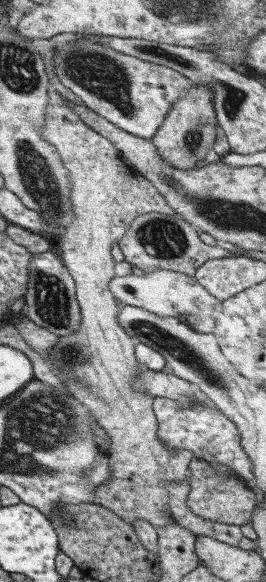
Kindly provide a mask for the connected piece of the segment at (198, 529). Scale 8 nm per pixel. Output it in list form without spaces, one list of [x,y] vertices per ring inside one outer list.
[[[188,469],[188,473],[182,479],[162,481],[162,485],[168,491],[170,519],[176,525],[186,527],[194,535],[206,535],[206,537],[212,537],[216,541],[222,541],[226,545],[236,547],[238,539],[244,537],[240,533],[240,525],[226,525],[226,523],[218,523],[218,521],[206,521],[204,517],[198,517],[188,509],[186,499],[188,499],[188,493],[190,493],[190,479],[192,479],[192,473]]]

